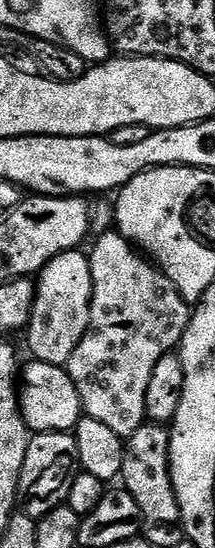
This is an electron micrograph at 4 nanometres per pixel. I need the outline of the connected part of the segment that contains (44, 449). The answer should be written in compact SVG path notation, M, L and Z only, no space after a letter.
M37 432L28 441L26 462L18 478L16 499L19 511L26 513L31 520L40 520L50 510L68 503L70 486L74 486L76 473L81 471L78 446L72 432Z

